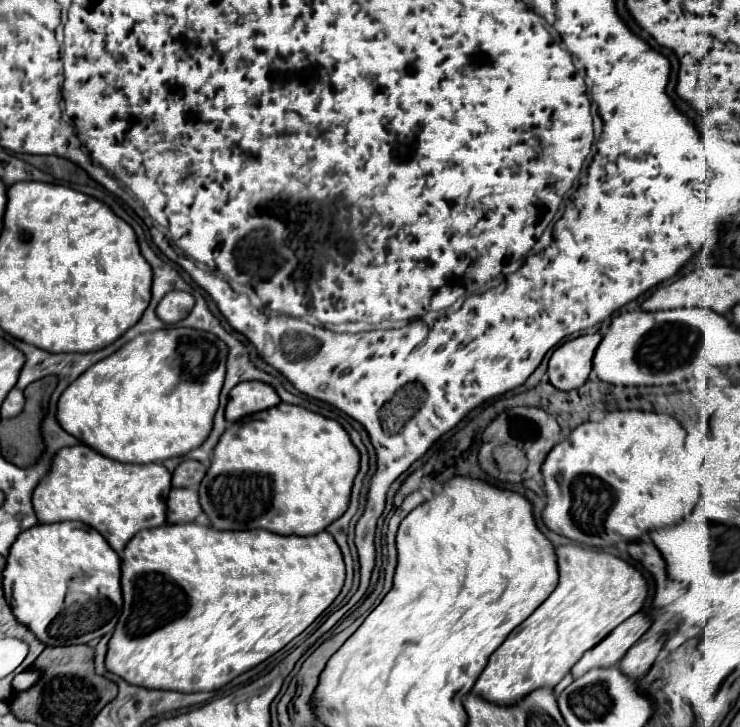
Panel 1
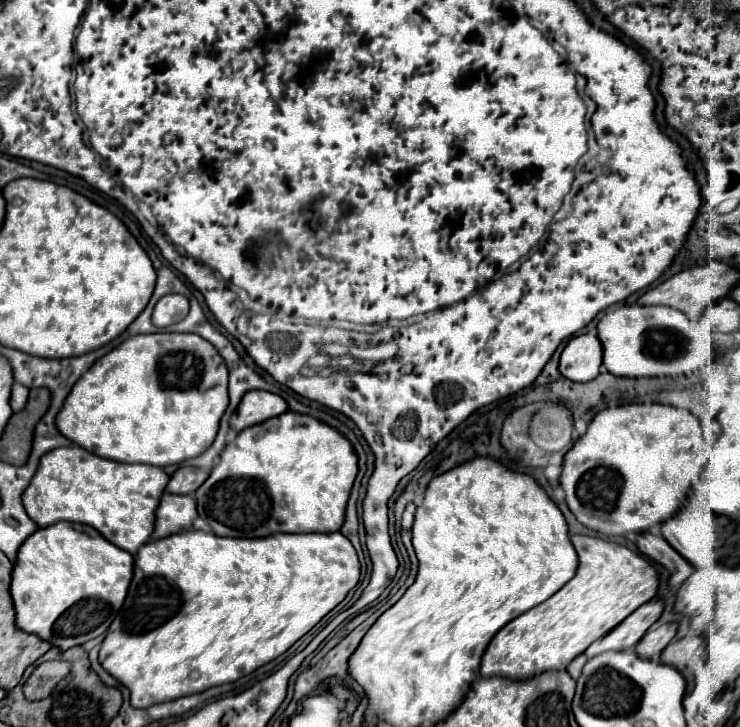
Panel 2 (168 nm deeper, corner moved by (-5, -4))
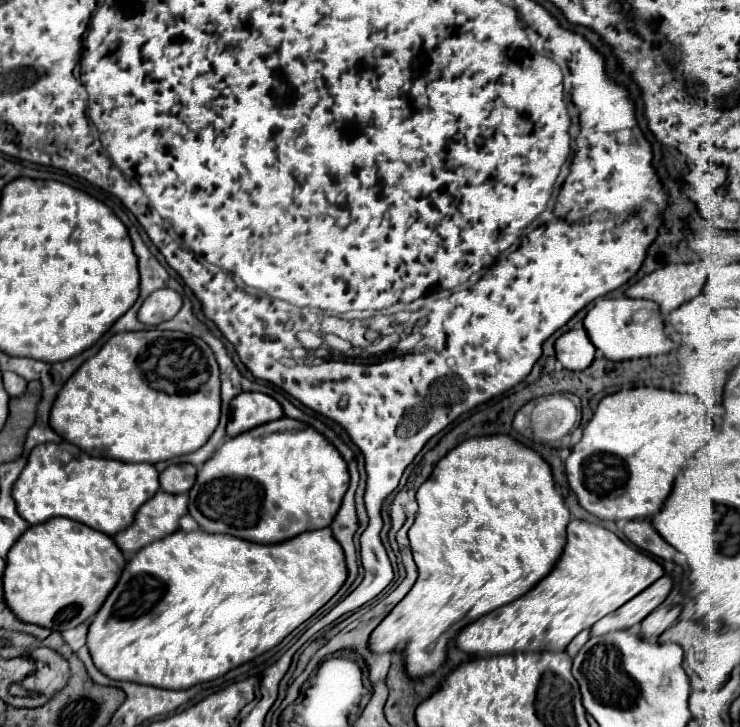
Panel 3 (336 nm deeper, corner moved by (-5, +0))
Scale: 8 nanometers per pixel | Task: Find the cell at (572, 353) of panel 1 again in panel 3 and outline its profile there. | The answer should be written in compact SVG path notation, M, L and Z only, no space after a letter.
M585 329L567 331L555 341L557 359L563 363L563 367L581 371L587 369L595 357L595 347L589 341Z

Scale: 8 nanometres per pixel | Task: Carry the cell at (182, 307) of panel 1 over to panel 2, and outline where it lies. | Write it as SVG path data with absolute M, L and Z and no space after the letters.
M165 295L153 309L153 323L157 327L169 327L179 323L189 313L189 299L185 295Z

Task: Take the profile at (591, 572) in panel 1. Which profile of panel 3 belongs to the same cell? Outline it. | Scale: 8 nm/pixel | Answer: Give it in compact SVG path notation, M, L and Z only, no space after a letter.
M573 519L567 525L567 543L553 571L527 595L497 607L465 625L455 643L473 655L501 655L513 651L565 651L567 643L595 621L655 583L665 571L651 557L623 543L615 533L595 523Z

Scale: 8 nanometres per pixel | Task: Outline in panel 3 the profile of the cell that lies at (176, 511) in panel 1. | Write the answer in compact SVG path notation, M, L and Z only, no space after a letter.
M159 491L139 507L133 523L127 529L113 535L113 541L125 559L129 559L141 547L177 531L179 519L185 513L187 495L167 495Z

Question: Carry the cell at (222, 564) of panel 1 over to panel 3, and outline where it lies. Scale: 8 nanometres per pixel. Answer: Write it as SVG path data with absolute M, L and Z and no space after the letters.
M329 527L277 545L257 545L205 531L175 531L149 543L127 561L115 589L89 625L87 647L95 667L111 679L185 689L217 679L275 647L339 591L345 575L345 557L333 543Z

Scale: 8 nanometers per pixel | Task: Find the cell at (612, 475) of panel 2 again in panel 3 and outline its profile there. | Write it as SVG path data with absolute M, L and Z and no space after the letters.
M635 387L627 391L617 391L601 399L591 421L583 429L581 441L571 449L571 455L565 461L565 473L571 489L577 493L577 499L583 509L593 513L599 519L619 521L619 519L643 519L661 511L667 501L673 481L685 461L697 453L711 433L707 429L705 405L687 393L667 391L659 387Z

